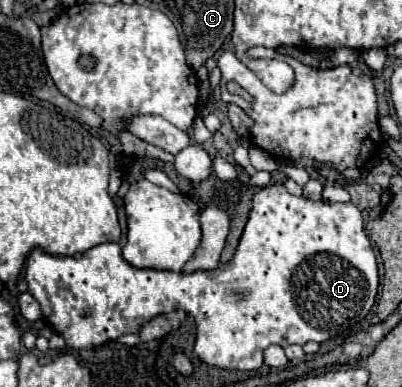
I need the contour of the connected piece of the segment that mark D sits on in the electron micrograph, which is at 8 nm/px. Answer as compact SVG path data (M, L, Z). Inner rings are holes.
M271 184L253 196L253 208L233 260L219 264L215 270L191 274L139 270L123 260L119 242L105 242L87 250L81 258L53 256L35 248L27 258L25 280L29 294L41 306L43 318L73 350L95 348L123 334L135 334L159 314L185 310L197 324L193 352L201 362L227 370L257 370L263 364L263 350L271 344L287 348L291 344L303 346L309 340L325 342L359 324L375 302L379 274L357 206L307 200L305 196L289 194L283 184Z

